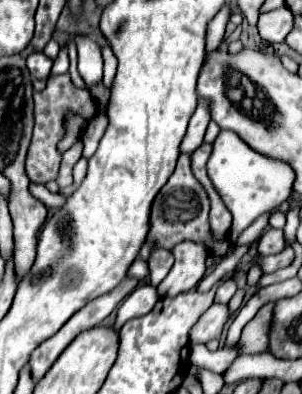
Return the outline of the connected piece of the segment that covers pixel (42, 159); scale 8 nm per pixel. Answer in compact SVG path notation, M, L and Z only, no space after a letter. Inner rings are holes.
M50 75L46 81L46 89L40 93L34 93L34 115L36 115L36 125L34 125L34 137L28 149L28 159L26 159L26 173L30 177L32 183L46 183L58 177L58 167L60 167L60 153L56 149L56 143L62 139L64 135L64 125L62 125L62 117L66 111L76 111L78 115L82 115L84 119L94 117L96 115L96 107L94 101L88 93L88 89L78 89L72 85L70 75Z

